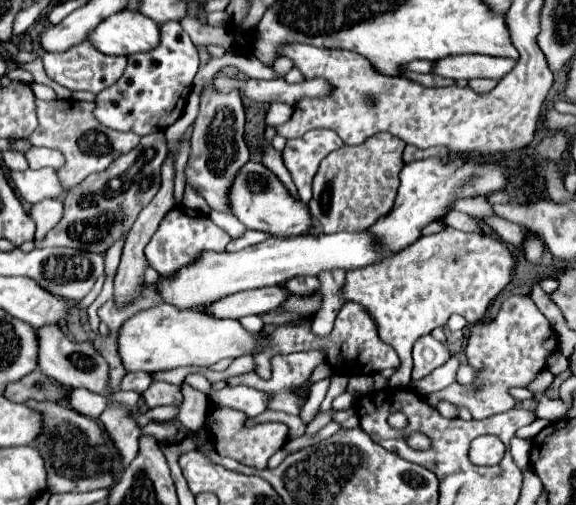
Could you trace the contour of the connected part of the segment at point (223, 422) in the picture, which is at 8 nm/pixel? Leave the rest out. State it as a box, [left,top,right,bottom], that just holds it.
[207,402,289,468]

